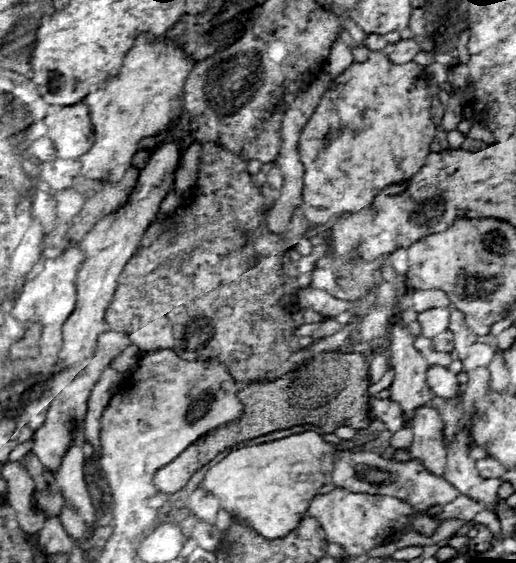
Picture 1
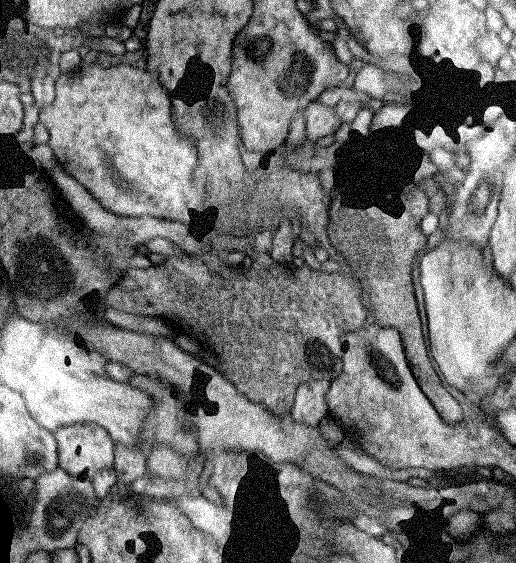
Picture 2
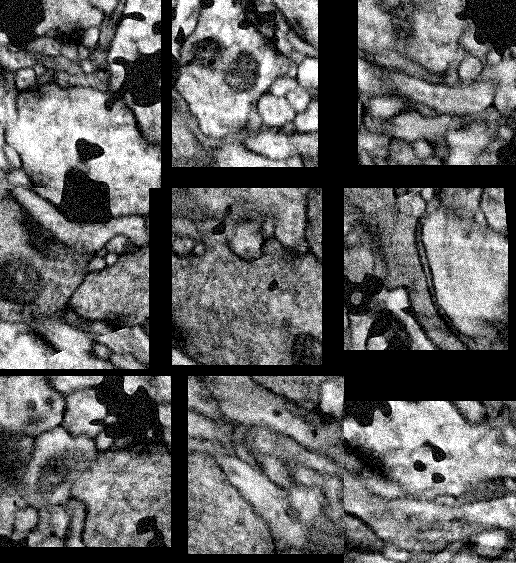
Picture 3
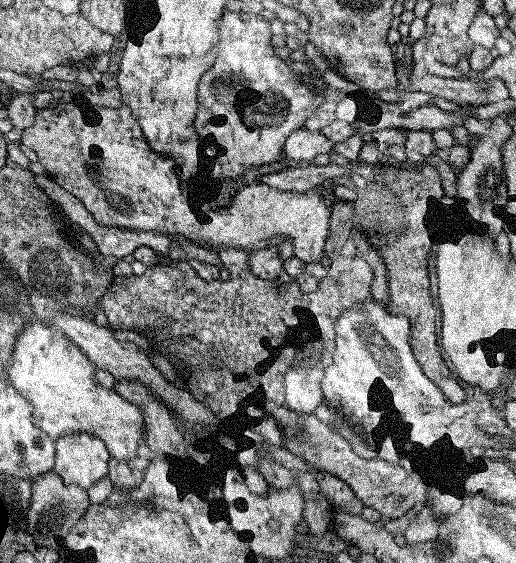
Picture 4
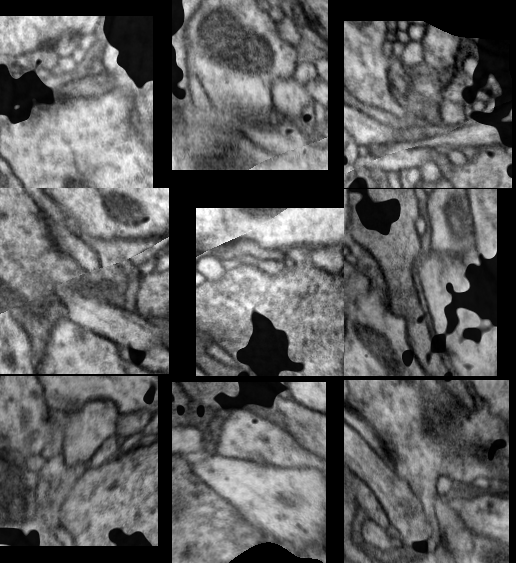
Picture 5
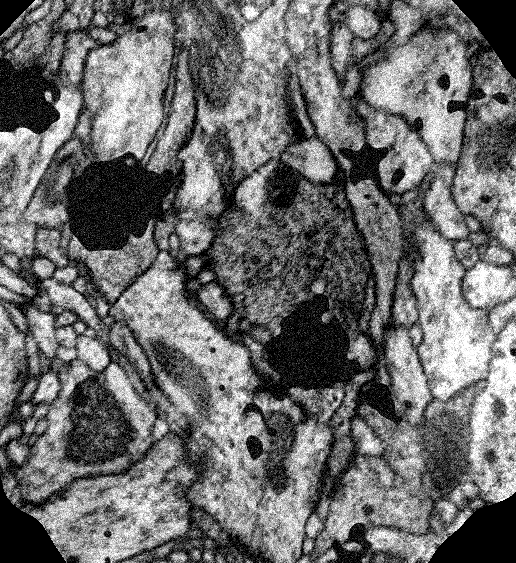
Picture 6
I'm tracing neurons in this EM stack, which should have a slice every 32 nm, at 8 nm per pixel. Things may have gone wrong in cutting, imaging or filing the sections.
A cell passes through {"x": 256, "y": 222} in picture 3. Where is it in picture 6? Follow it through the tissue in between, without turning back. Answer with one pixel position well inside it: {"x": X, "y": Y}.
{"x": 211, "y": 297}

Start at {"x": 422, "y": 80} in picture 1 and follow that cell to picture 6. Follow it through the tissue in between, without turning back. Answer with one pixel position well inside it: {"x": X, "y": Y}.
{"x": 264, "y": 467}

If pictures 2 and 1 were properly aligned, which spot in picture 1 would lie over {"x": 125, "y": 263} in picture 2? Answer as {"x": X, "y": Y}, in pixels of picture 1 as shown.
{"x": 250, "y": 154}

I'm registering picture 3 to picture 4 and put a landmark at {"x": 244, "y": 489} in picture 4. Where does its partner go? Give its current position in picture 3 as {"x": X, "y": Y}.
{"x": 264, "y": 475}

